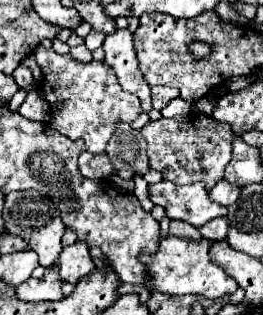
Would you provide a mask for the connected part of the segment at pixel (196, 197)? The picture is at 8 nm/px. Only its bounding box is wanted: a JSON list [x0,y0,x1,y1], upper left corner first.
[148,180,228,228]

